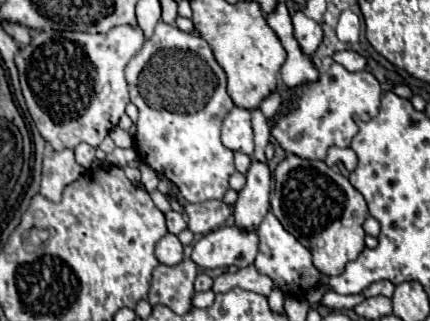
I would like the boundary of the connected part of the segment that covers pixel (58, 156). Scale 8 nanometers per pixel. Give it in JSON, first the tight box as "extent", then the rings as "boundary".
{"extent":[41,150,85,202],"boundary":[[[53,150],[51,156],[43,160],[43,180],[41,180],[41,194],[53,202],[61,200],[61,192],[67,184],[77,180],[85,172],[83,166],[77,166],[73,158],[73,150]]]}

